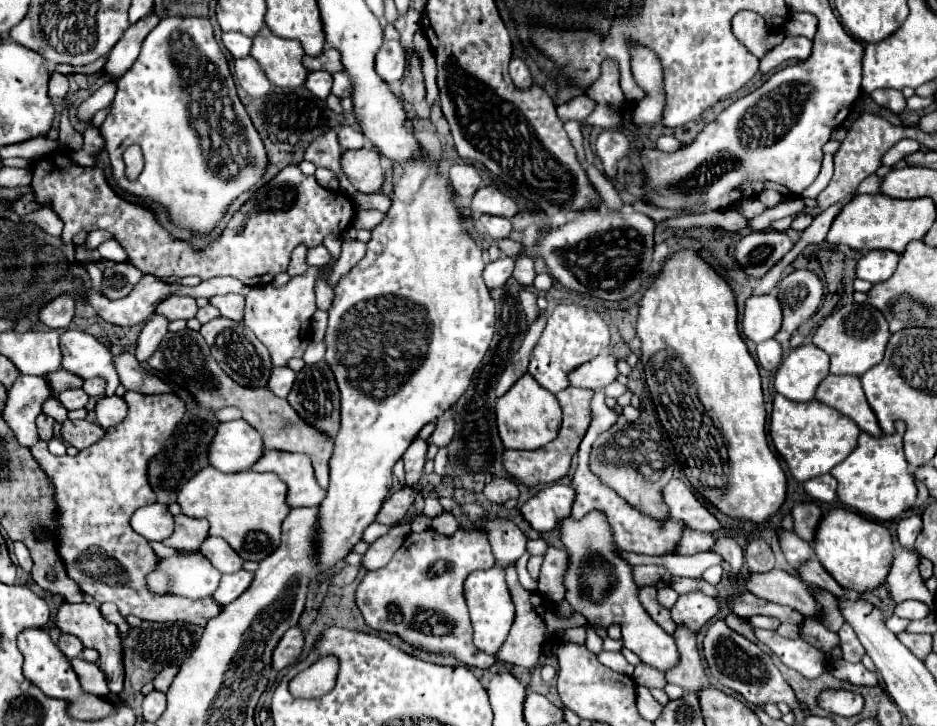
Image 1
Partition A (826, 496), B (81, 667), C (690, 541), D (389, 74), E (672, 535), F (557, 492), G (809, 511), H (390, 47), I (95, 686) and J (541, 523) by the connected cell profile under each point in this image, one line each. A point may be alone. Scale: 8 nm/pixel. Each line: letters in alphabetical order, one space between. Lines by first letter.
A
B I
C
D H
E
F J
G

